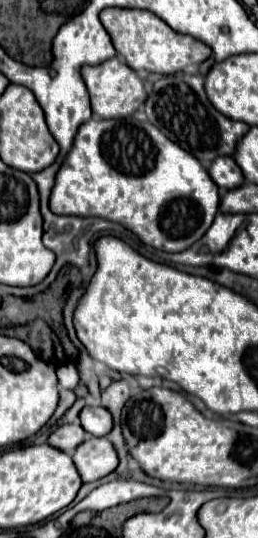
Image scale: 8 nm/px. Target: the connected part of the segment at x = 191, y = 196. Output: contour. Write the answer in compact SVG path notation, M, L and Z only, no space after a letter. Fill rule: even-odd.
M132 116L120 120L88 120L82 124L56 174L56 184L50 194L50 210L54 214L98 216L118 222L132 230L144 244L164 252L182 252L200 240L206 228L210 228L218 206L218 186L208 176L208 170L150 122L140 122Z

